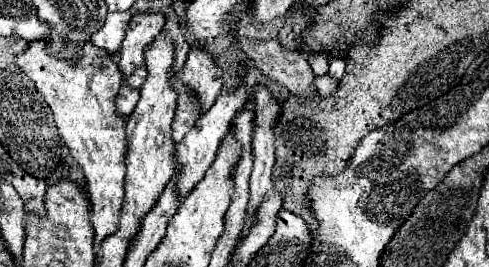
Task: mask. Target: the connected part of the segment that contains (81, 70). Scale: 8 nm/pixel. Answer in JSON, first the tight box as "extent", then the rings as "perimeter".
{"extent":[16,41,126,243],"perimeter":[[[32,41],[26,53],[16,57],[16,63],[26,71],[36,89],[46,99],[48,107],[54,111],[54,121],[58,123],[58,133],[70,147],[74,159],[84,171],[88,195],[92,201],[92,225],[94,243],[102,241],[118,231],[118,221],[124,203],[124,177],[126,177],[126,117],[116,111],[116,95],[120,91],[122,71],[112,61],[106,49],[100,49],[91,42],[78,49],[78,61],[64,61],[48,53],[48,41]]]}

